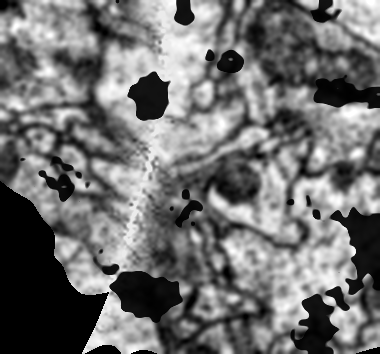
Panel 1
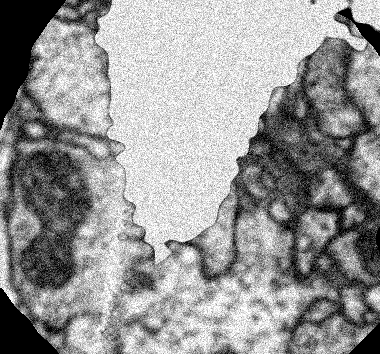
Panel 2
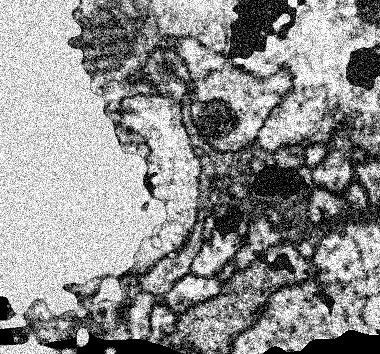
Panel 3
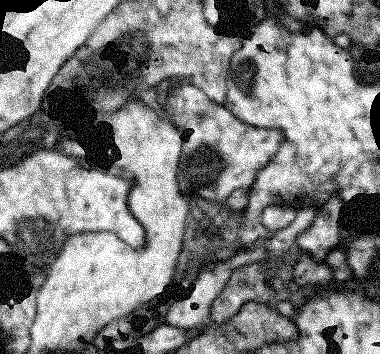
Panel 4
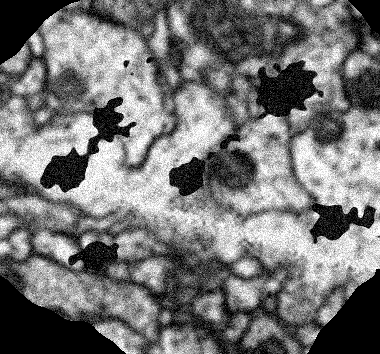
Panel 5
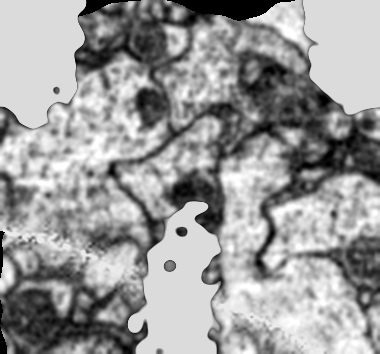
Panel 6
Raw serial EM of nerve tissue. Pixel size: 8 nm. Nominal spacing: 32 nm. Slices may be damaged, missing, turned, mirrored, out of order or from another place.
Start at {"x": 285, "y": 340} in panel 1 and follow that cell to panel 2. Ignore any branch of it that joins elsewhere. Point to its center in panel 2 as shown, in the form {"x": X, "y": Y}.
{"x": 319, "y": 311}

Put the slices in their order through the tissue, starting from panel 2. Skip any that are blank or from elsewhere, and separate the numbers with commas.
2, 1, 3, 5, 6, 4

